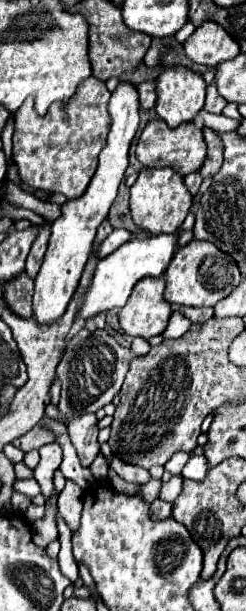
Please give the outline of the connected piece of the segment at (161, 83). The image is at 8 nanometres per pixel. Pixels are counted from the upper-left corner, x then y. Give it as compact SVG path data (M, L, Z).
M165 66L163 72L155 80L155 86L157 86L155 112L171 128L179 126L181 122L191 122L205 104L205 88L207 88L207 84L205 84L201 72L195 72L195 70L187 68L187 66Z

